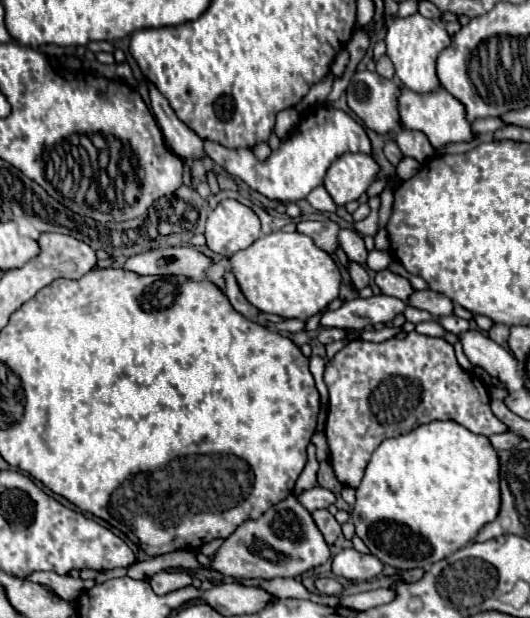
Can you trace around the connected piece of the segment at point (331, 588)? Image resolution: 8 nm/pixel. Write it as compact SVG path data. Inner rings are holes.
M317 579L317 591L323 595L339 595L343 591L343 585L335 579Z

